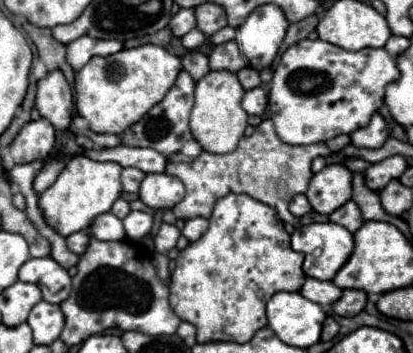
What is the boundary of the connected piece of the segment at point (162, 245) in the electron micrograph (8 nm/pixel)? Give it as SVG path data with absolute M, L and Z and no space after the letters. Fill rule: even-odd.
M162 223L158 235L154 237L154 243L156 243L156 251L158 253L166 253L170 249L176 247L176 241L180 237L180 229L176 225L170 225L170 223Z

